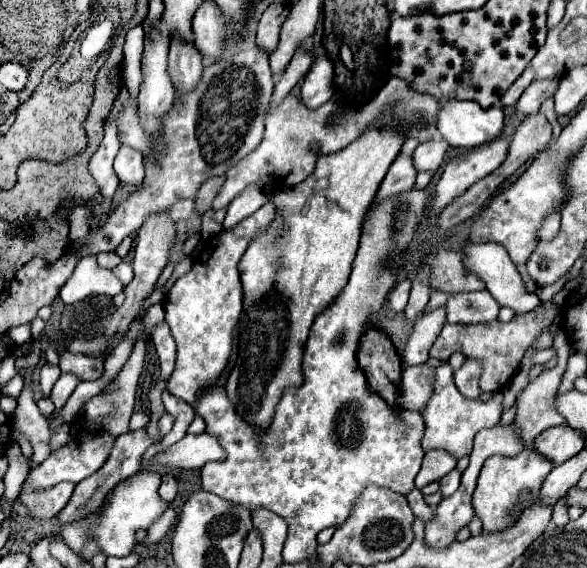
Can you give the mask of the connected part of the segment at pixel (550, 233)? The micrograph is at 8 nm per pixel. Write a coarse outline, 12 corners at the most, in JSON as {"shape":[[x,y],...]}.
{"shape":[[560,216],[544,218],[538,236],[550,240],[560,228]]}

